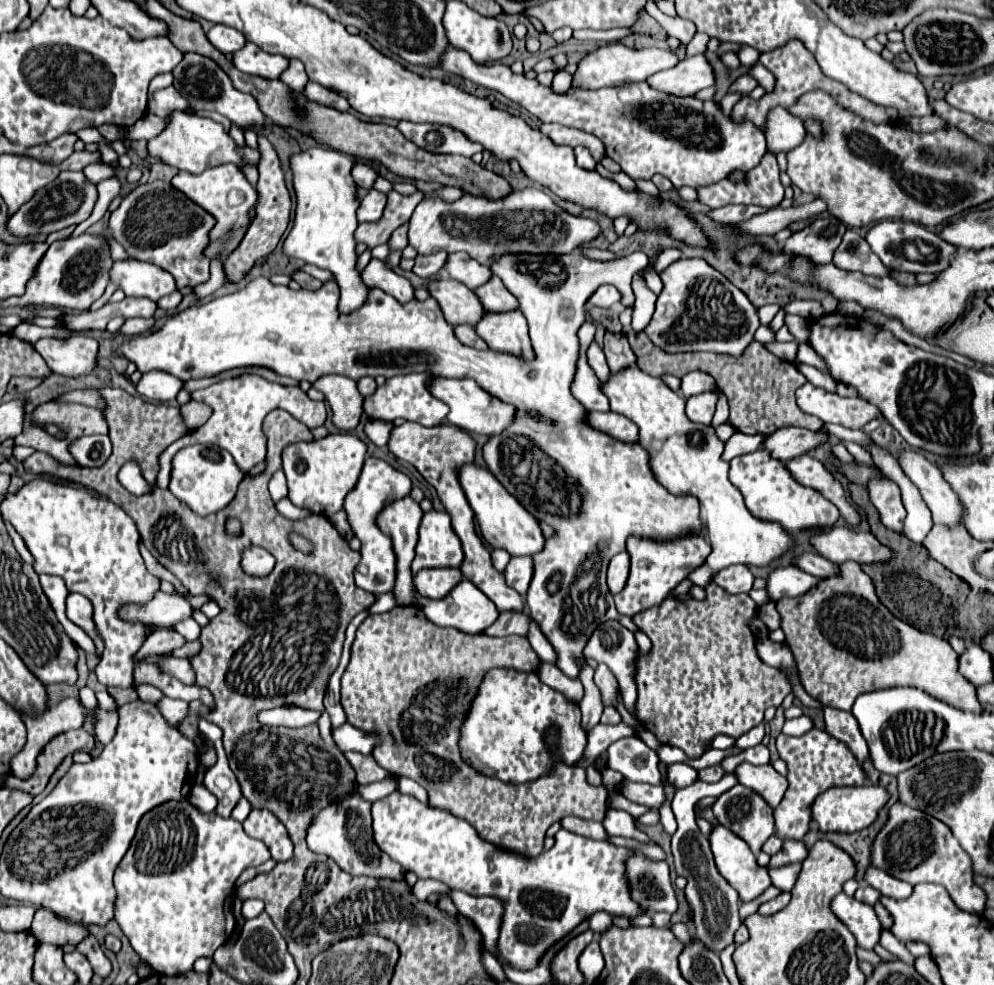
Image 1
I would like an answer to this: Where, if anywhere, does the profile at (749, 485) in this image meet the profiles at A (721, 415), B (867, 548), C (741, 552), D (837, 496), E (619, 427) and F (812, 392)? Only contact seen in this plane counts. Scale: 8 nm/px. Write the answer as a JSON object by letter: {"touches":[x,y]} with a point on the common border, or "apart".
{"A":"apart","B":{"touches":[829,528]},"C":{"touches":[748,509]},"D":{"touches":[811,487]},"E":"apart","F":"apart"}

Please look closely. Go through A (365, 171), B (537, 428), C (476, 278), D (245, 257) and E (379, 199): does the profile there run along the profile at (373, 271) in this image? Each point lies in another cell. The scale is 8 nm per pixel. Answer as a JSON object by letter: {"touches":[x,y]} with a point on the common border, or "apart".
{"A":"apart","B":{"touches":[391,294]},"C":"apart","D":"apart","E":"apart"}

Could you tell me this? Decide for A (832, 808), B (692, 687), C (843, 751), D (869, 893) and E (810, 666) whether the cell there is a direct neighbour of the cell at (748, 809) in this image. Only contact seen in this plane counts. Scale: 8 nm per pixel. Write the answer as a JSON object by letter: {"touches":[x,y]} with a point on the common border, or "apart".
{"A":"apart","B":"apart","C":{"touches":[774,820]},"D":"apart","E":"apart"}

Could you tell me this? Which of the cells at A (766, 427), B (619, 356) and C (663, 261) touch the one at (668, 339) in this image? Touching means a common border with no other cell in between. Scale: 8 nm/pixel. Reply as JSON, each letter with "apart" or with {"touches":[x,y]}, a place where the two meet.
{"A":{"touches":[670,351]},"B":"apart","C":{"touches":[669,265]}}

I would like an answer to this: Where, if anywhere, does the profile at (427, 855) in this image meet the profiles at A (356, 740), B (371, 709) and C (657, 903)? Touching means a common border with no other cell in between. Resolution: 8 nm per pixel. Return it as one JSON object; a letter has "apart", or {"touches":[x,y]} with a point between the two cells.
{"A":"apart","B":{"touches":[480,835]},"C":{"touches":[630,885]}}

